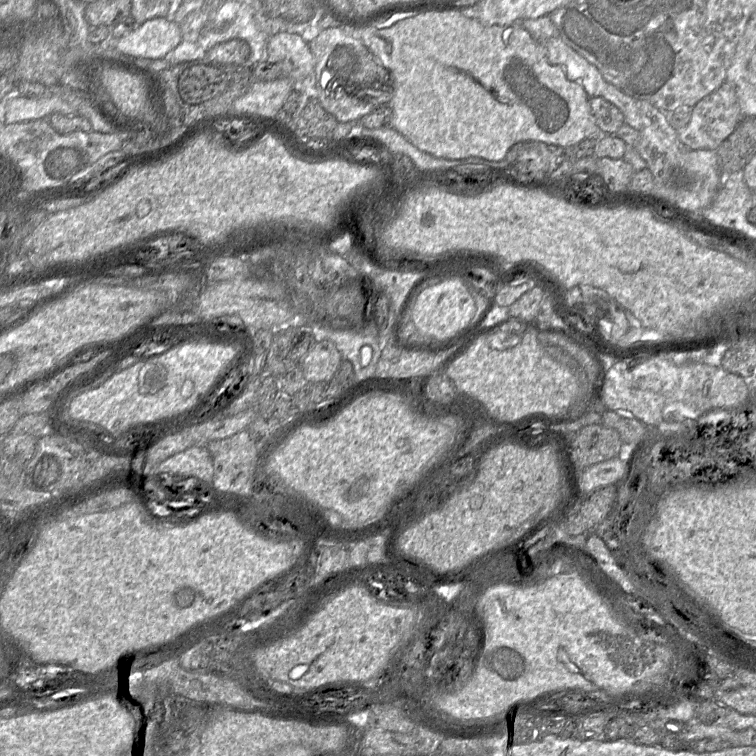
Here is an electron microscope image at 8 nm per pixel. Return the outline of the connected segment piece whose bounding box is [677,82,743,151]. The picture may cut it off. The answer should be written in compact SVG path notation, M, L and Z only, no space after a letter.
M724 82L717 90L692 107L690 121L685 127L678 130L677 134L690 150L708 149L716 151L742 120L743 116L735 89L729 83Z

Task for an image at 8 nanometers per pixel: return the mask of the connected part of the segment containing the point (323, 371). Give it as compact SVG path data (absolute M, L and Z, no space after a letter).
M321 341L301 359L304 380L317 383L334 377L342 361L340 352L331 341Z

